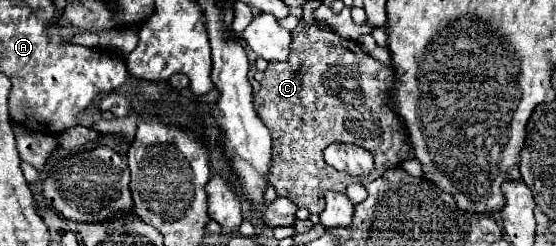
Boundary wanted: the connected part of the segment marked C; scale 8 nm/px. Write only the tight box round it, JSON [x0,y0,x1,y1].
[253,22,409,214]

